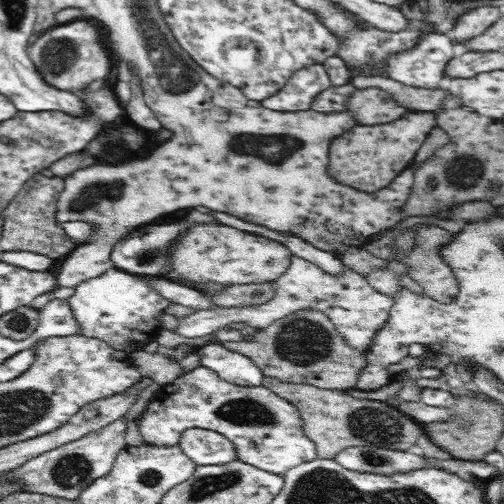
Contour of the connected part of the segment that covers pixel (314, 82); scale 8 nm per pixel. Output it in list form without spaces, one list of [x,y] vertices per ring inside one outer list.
[[[308,65],[293,72],[286,86],[266,99],[264,104],[278,112],[302,112],[312,108],[316,96],[330,86],[324,65]]]

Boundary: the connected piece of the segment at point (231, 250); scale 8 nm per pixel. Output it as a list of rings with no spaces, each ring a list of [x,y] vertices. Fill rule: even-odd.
[[[204,224],[188,229],[184,238],[174,248],[174,262],[171,260],[172,272],[170,276],[184,284],[202,291],[206,286],[230,286],[248,284],[251,282],[276,281],[279,276],[287,272],[293,255],[286,244],[239,230],[226,225]],[[228,254],[230,260],[216,260]]]

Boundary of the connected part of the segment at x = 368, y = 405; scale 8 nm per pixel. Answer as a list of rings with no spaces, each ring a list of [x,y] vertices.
[[[265,376],[262,385],[298,407],[304,421],[304,434],[316,443],[316,452],[320,459],[334,459],[342,450],[368,445],[408,451],[423,432],[419,422],[384,401],[357,398],[346,391],[290,383],[272,376]]]

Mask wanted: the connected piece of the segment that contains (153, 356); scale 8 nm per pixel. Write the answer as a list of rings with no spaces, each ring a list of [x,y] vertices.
[[[166,350],[159,352],[136,351],[127,354],[134,368],[141,372],[141,376],[154,379],[154,382],[170,384],[179,376],[182,376],[183,368],[176,360],[170,360]]]

